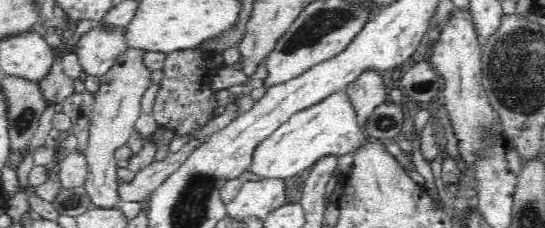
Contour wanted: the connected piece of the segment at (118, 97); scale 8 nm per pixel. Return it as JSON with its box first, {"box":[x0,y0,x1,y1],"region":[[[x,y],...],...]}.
{"box":[83,49,152,210],"region":[[[131,49],[126,51],[117,56],[111,69],[100,78],[100,87],[94,98],[88,147],[83,154],[87,165],[84,187],[89,194],[91,206],[99,209],[111,210],[120,200],[117,179],[121,172],[112,150],[127,145],[128,139],[135,132],[135,122],[141,113],[141,98],[151,85],[152,72],[143,64],[145,53]]]}

